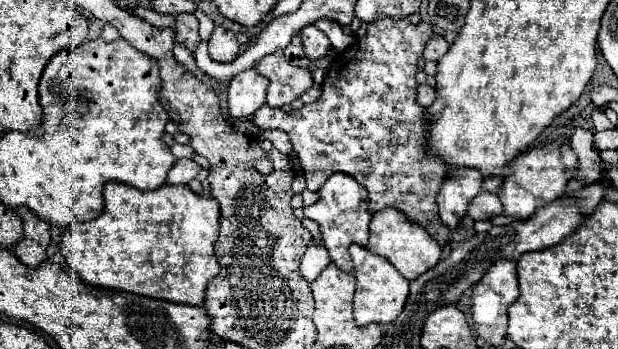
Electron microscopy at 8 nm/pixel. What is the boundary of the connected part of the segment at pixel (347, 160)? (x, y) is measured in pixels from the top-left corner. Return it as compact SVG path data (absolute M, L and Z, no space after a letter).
M385 17L383 21L373 21L371 25L367 25L365 37L359 37L351 47L347 47L333 59L323 81L323 93L315 103L305 105L291 115L283 113L281 109L271 109L263 105L259 113L251 115L251 121L261 129L281 129L289 135L291 145L301 159L307 189L317 191L331 173L343 171L355 177L369 191L371 213L377 213L385 207L397 207L405 211L411 221L421 223L429 231L429 235L443 247L449 241L451 229L443 225L437 215L435 195L439 191L439 183L447 165L441 163L441 157L429 153L427 141L431 121L425 121L425 109L417 103L415 81L417 61L423 53L423 43L431 37L431 33L433 29L425 21L421 21L419 25L413 25L407 19L395 21L391 17Z

